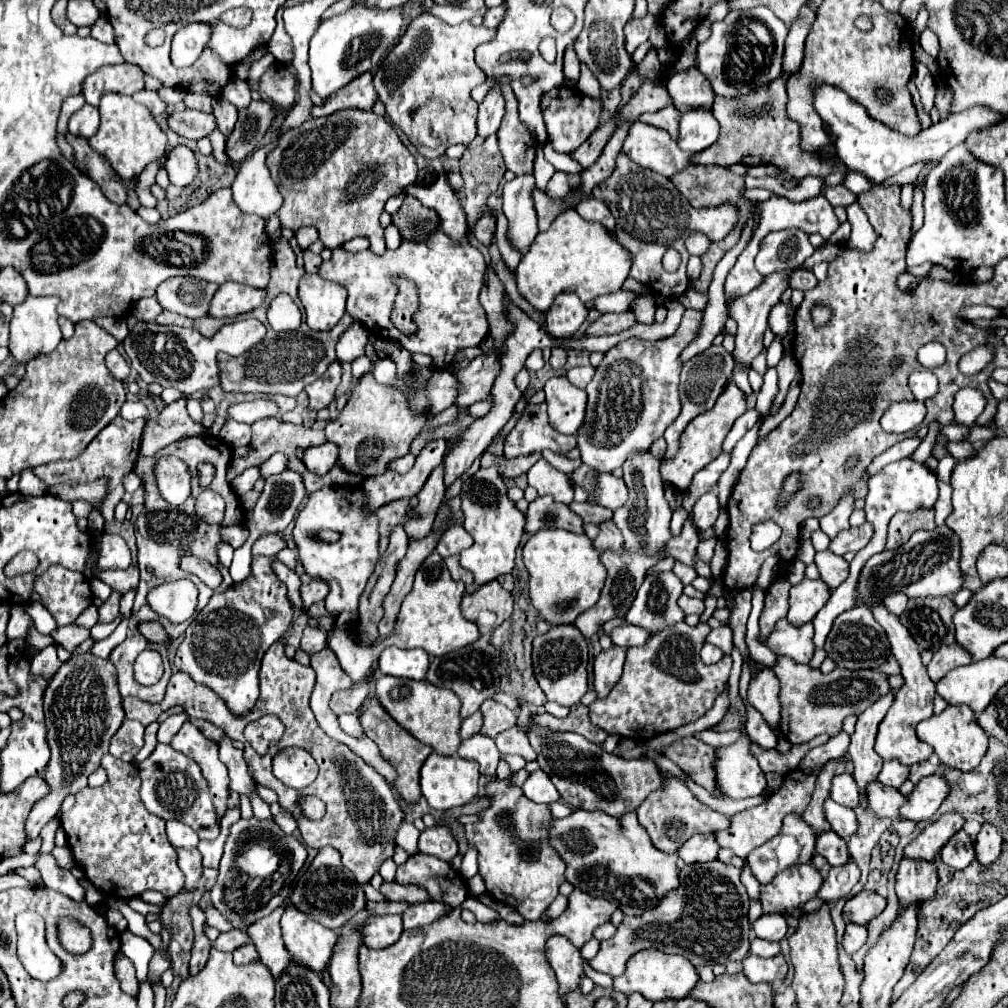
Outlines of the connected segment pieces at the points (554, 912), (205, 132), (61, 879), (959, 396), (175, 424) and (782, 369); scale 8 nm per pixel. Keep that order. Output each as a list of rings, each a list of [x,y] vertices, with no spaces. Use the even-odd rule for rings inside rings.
[[[559,896],[559,898],[553,900],[553,904],[549,906],[547,914],[549,914],[549,918],[559,918],[559,916],[565,912],[565,908],[567,908],[567,898],[565,898],[565,896]]]
[[[181,110],[169,114],[167,124],[177,130],[183,138],[189,140],[201,140],[209,136],[216,128],[216,121],[213,114],[205,114],[199,110]]]
[[[39,852],[35,868],[41,872],[41,878],[47,888],[61,892],[61,894],[73,898],[75,902],[85,902],[85,888],[79,884],[77,878],[73,878],[73,874],[69,870],[63,870],[57,866],[53,854]]]
[[[961,388],[955,394],[955,402],[953,402],[953,412],[955,412],[953,424],[973,428],[977,416],[983,412],[983,408],[985,408],[985,396],[981,390]]]
[[[175,400],[169,406],[165,406],[159,414],[157,426],[143,428],[143,440],[141,440],[141,456],[155,456],[165,446],[185,438],[185,436],[201,436],[205,428],[191,420],[185,408],[185,400]]]
[[[785,356],[779,361],[776,370],[779,374],[779,391],[774,398],[769,415],[762,419],[761,423],[764,423],[781,407],[788,393],[790,383],[794,380],[799,368],[797,361],[792,356]]]

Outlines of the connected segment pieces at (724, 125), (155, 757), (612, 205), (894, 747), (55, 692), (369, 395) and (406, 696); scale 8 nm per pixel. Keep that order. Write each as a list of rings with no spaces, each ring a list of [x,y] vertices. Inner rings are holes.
[[[781,72],[779,78],[773,82],[755,88],[747,94],[735,94],[731,98],[715,96],[713,102],[713,116],[721,124],[721,134],[709,150],[691,156],[691,164],[717,164],[729,166],[735,162],[757,166],[757,164],[775,164],[793,174],[795,178],[805,176],[825,176],[829,172],[847,172],[847,166],[841,160],[827,160],[825,156],[809,156],[801,154],[799,150],[799,126],[785,114],[787,92],[785,92],[787,74]]]
[[[157,744],[153,754],[139,764],[139,770],[143,780],[141,800],[151,814],[163,818],[165,822],[179,820],[191,826],[201,840],[215,840],[219,836],[219,820],[209,794],[209,784],[195,760],[173,750],[169,744]]]
[[[619,154],[617,170],[611,174],[611,178],[601,182],[601,186],[593,188],[593,196],[609,206],[611,214],[617,220],[615,238],[633,254],[629,276],[649,286],[655,296],[667,300],[679,298],[689,288],[689,278],[685,274],[689,258],[685,248],[687,236],[691,236],[693,232],[703,232],[709,240],[723,240],[737,226],[739,220],[739,210],[735,204],[701,210],[689,206],[689,202],[683,200],[681,192],[671,184],[669,178],[637,166],[635,162],[625,158],[625,154]],[[667,248],[675,248],[681,254],[681,266],[675,274],[665,272],[665,268],[661,266],[661,258]]]
[[[875,606],[873,614],[877,618],[877,622],[885,628],[887,638],[891,642],[891,650],[893,656],[899,660],[901,664],[901,674],[905,678],[905,684],[901,686],[901,690],[895,694],[895,702],[889,708],[887,716],[883,718],[883,722],[879,724],[879,734],[877,734],[877,742],[875,742],[875,752],[883,758],[883,760],[897,760],[903,766],[913,766],[917,762],[927,760],[933,754],[933,748],[927,746],[925,742],[921,742],[915,734],[915,728],[921,720],[927,720],[933,716],[933,696],[935,696],[935,684],[931,682],[931,678],[927,676],[927,668],[921,662],[919,650],[915,640],[911,638],[909,630],[899,622],[899,618],[893,618],[889,612],[885,612],[885,606]]]
[[[79,656],[73,658],[57,670],[57,674],[51,678],[49,688],[45,690],[45,722],[47,722],[47,742],[51,746],[51,760],[45,768],[45,780],[51,786],[51,794],[39,800],[33,810],[29,812],[29,818],[25,822],[25,834],[27,840],[35,840],[39,836],[39,830],[59,812],[61,802],[67,794],[79,792],[87,786],[87,776],[99,768],[99,760],[109,752],[109,740],[123,724],[123,706],[121,706],[121,694],[117,690],[117,676],[115,666],[109,660],[101,660],[97,656]]]
[[[369,372],[365,374],[365,378],[361,378],[361,382],[357,382],[341,414],[325,426],[325,434],[329,442],[335,442],[339,446],[339,468],[349,474],[371,478],[377,474],[385,474],[393,460],[409,452],[409,446],[423,428],[425,420],[425,416],[415,416],[409,410],[403,394],[377,384]]]
[[[377,676],[375,682],[375,694],[379,702],[385,706],[385,710],[405,728],[409,734],[413,734],[419,742],[431,746],[437,754],[455,754],[459,748],[459,726],[461,716],[459,708],[461,702],[453,690],[431,686],[427,680],[409,680],[409,678],[389,678],[389,676]]]

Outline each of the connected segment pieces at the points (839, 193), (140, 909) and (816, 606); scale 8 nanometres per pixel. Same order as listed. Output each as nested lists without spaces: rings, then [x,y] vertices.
[[[829,186],[825,190],[825,198],[831,206],[851,206],[853,202],[857,202],[857,194],[849,194],[845,186]]]
[[[139,897],[132,898],[127,902],[133,910],[144,916],[147,916],[148,914],[160,914],[162,912],[161,907],[145,903]]]
[[[805,578],[803,582],[791,588],[791,596],[789,596],[791,608],[787,618],[793,620],[795,624],[805,624],[813,620],[815,614],[827,604],[829,596],[831,596],[831,590],[821,578],[819,580]]]

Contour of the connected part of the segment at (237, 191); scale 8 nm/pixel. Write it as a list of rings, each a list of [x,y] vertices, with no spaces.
[[[277,138],[253,152],[247,160],[241,162],[235,182],[231,184],[233,200],[245,214],[257,214],[261,218],[269,218],[277,214],[281,208],[281,194],[277,192],[275,182],[269,176],[269,170],[265,166],[265,154],[273,150],[277,144]]]

